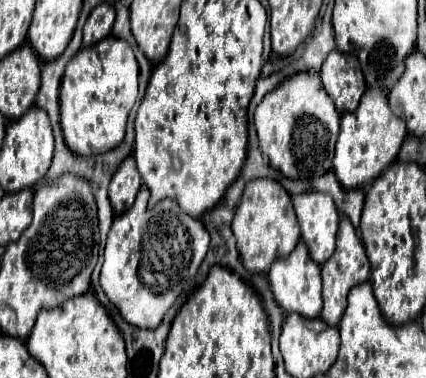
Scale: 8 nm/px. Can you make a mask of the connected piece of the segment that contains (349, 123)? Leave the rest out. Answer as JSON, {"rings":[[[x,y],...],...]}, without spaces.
{"rings":[[[367,90],[363,94],[359,110],[355,114],[341,116],[341,132],[335,148],[333,170],[343,188],[365,188],[369,186],[397,156],[403,140],[407,136],[407,126],[403,118],[395,116],[387,104],[387,96],[381,90]]]}

